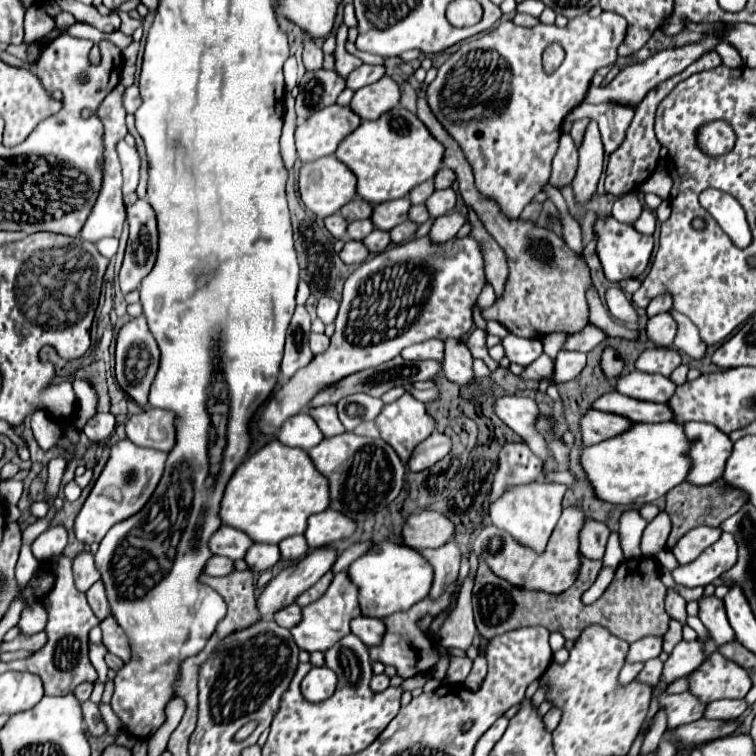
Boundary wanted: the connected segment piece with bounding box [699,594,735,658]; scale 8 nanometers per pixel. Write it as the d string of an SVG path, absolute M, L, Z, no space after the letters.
M713 594L699 598L699 618L709 632L709 638L701 640L703 650L707 650L707 658L709 658L713 652L717 652L717 648L721 644L731 642L735 638L735 634L727 622L723 600L713 596Z

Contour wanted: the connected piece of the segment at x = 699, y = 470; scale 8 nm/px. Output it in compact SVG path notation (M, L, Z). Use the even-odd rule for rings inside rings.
M687 422L685 434L691 442L689 454L693 460L687 480L697 486L719 480L723 476L725 462L733 450L733 442L729 440L729 436L717 426L705 422Z

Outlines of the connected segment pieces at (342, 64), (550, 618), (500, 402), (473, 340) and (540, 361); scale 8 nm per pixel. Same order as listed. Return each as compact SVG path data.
M339 24L339 28L337 28L337 48L335 48L335 72L343 78L347 78L355 68L359 68L363 64L357 56L353 56L345 50L345 40L347 40L347 26Z
M579 554L579 580L573 582L571 588L567 588L563 594L547 594L547 592L535 592L519 586L511 586L507 580L495 576L483 560L479 560L479 570L473 586L473 612L475 612L475 624L483 640L489 640L497 634L505 634L515 628L523 626L545 626L551 632L561 632L565 640L575 642L581 636L581 630L585 630L591 624L599 624L607 628L613 636L635 642L643 636L663 636L669 626L669 616L665 612L665 596L667 588L661 582L659 564L651 556L631 558L617 566L615 578L611 586L603 592L603 596L593 602L591 606L581 604L581 594L591 586L591 560Z
M505 394L493 402L493 410L513 432L517 432L527 442L535 456L539 456L543 462L549 458L549 450L545 450L545 440L535 430L535 418L539 414L535 400Z
M476 328L471 332L471 336L469 336L469 340L467 340L467 346L469 346L469 350L471 350L471 354L473 354L475 358L483 358L483 360L487 362L489 370L495 370L495 368L499 368L499 364L489 358L486 337L486 332L480 328Z
M541 354L529 368L525 368L525 372L521 374L523 378L531 378L531 380L541 380L541 378L547 378L551 376L554 370L554 362L547 356L547 354Z

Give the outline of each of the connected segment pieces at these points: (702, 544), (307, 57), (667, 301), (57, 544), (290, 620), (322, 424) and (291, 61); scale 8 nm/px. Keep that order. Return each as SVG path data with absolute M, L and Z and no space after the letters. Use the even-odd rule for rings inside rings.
M697 526L693 530L689 530L673 548L673 554L677 558L677 562L687 564L693 562L707 546L715 544L721 538L721 530L719 528L711 528L711 526Z
M309 36L303 38L303 64L305 64L305 70L321 70L323 68L323 52L321 48L317 48L313 44L313 40Z
M667 294L653 298L653 302L647 306L647 314L651 314L651 316L661 314L661 312L669 312L669 310L671 310L671 296L667 296Z
M63 526L47 528L31 546L33 556L39 562L55 562L67 544L67 530Z
M291 604L291 606L287 606L285 610L279 610L273 620L275 620L279 626L293 628L295 624L299 624L299 618L301 618L301 606L299 606L299 604Z
M325 404L325 406L317 406L317 408L309 408L307 412L309 412L309 416L311 416L313 420L317 420L317 426L323 430L323 434L325 434L327 438L345 432L343 424L341 424L339 418L337 418L337 410L335 410L333 404Z
M290 56L283 67L285 78L285 90L290 92L295 86L297 86L297 61L294 56Z

